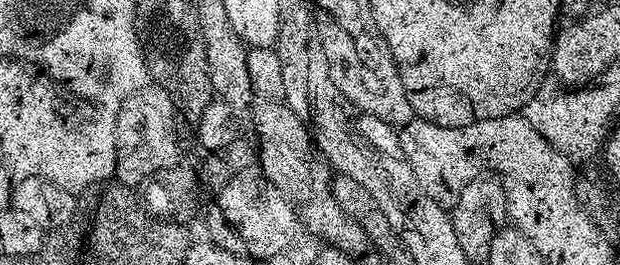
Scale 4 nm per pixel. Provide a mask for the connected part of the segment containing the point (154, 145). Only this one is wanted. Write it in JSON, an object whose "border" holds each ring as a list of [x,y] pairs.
{"border":[[[151,84],[138,89],[121,102],[117,113],[117,169],[118,183],[138,184],[157,173],[178,165],[181,146],[177,143],[177,114],[173,111],[174,99],[170,91],[160,85]]]}

